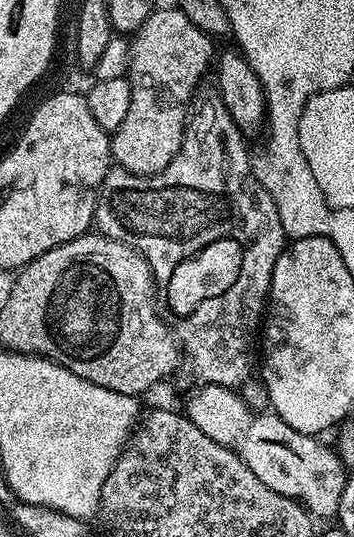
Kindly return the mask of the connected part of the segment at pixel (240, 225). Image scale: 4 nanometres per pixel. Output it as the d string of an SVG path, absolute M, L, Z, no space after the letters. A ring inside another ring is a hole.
M203 87L197 94L191 95L186 110L186 122L182 129L182 145L178 148L178 153L166 161L166 169L157 172L155 176L137 176L131 172L121 170L107 172L102 187L98 189L98 204L94 207L94 224L101 235L113 240L119 240L135 248L148 262L148 266L154 275L155 285L159 289L168 287L170 283L182 284L186 280L186 300L190 304L170 304L167 308L164 308L174 338L178 341L181 351L184 353L185 363L186 360L190 363L190 372L198 379L197 383L199 385L215 384L216 386L238 390L251 379L251 377L249 378L250 371L253 368L255 371L256 368L256 340L254 344L254 335L257 332L259 335L260 325L264 320L264 309L267 307L270 295L272 270L276 266L276 258L280 258L282 249L288 243L288 237L282 228L280 214L276 210L276 202L270 197L268 190L264 190L264 186L254 176L252 152L246 149L247 137L236 126L232 114L224 106L224 102L217 91L213 87L205 88ZM213 296L218 296L218 304L206 304Z

